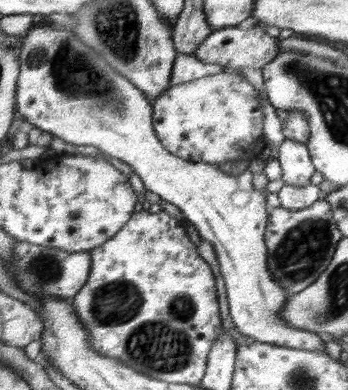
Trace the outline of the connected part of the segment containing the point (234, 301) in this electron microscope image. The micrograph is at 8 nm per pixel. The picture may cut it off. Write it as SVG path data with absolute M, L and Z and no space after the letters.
M35 27L22 34L19 56L20 73L16 90L16 107L25 120L37 128L49 132L65 142L75 145L97 147L103 155L119 158L132 167L146 190L155 192L179 208L183 218L193 224L201 239L213 245L225 281L229 312L235 328L250 340L281 346L301 348L309 352L324 352L326 338L307 330L295 328L281 321L279 312L290 297L285 288L273 279L267 267L267 248L264 240L268 224L266 193L253 187L253 173L247 169L239 176L221 171L216 165L193 162L172 155L155 134L152 119L152 104L130 80L117 72L94 48L89 48L69 28Z

